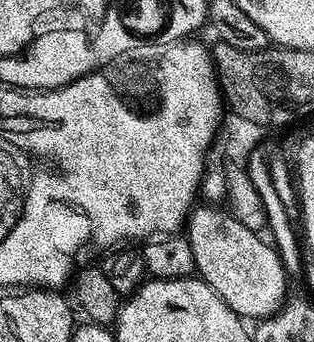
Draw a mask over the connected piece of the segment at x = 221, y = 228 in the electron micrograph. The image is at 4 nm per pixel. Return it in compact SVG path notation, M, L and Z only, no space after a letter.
M218 205L195 206L188 216L188 238L192 245L192 254L196 256L196 272L202 282L207 283L243 320L261 321L282 306L287 298L288 280L277 251L259 232L244 229L244 225L240 225L240 221L236 221L229 210Z

